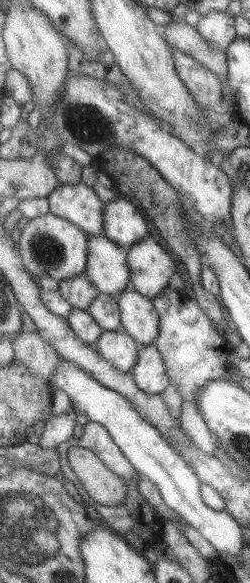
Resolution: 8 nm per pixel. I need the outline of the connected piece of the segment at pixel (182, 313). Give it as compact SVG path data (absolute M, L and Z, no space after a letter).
M166 287L153 303L161 315L160 334L155 343L165 356L172 383L181 388L184 401L192 402L198 412L202 412L197 398L199 388L212 381L228 379L232 367L228 363L228 352L232 353L234 349L226 342L221 329L206 314L197 299L188 297L182 290Z

